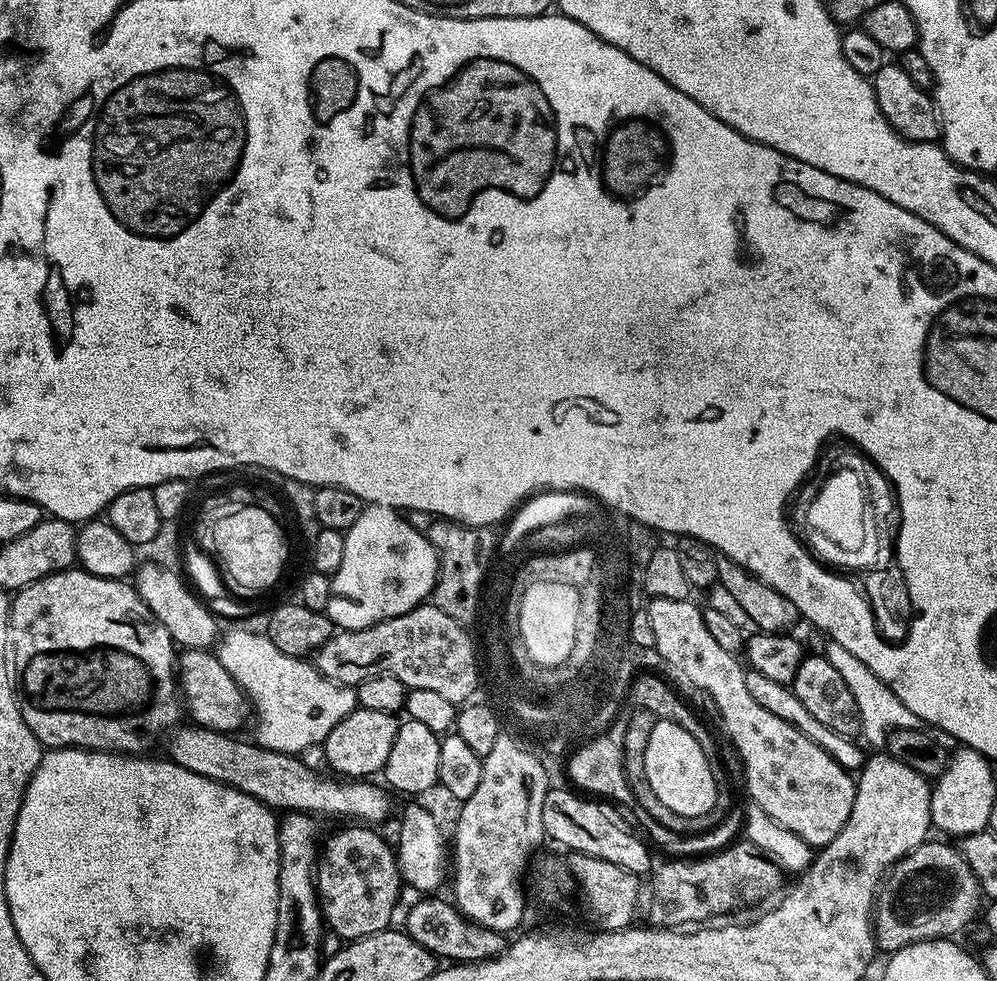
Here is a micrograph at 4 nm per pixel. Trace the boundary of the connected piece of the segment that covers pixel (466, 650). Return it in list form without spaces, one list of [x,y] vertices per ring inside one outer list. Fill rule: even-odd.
[[[431,602],[357,632],[337,631],[314,653],[314,666],[336,684],[356,686],[378,675],[393,675],[408,690],[435,690],[457,706],[477,695],[472,644],[465,625],[442,614]]]

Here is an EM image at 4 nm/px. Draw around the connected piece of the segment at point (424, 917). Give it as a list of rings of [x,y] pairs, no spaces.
[[[420,898],[420,901],[404,916],[403,931],[408,936],[433,953],[437,958],[443,958],[448,962],[475,962],[488,960],[497,956],[506,947],[505,933],[486,930],[478,926],[473,920],[468,920],[456,908],[455,903],[444,900],[432,900],[436,898]]]

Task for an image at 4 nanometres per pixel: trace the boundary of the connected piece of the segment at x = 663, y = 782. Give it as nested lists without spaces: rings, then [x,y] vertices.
[[[657,720],[650,730],[650,742],[646,742],[644,761],[650,790],[654,790],[662,806],[670,806],[674,814],[694,818],[706,814],[715,806],[718,786],[714,782],[714,774],[710,774],[706,754],[702,754],[702,746],[698,746],[698,742],[694,742],[682,726],[669,720]]]

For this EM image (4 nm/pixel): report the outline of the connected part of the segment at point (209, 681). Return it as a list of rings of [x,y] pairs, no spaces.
[[[190,648],[178,656],[178,691],[183,707],[192,715],[193,725],[227,732],[239,733],[240,727],[250,720],[250,701],[234,682],[230,670],[222,666],[215,651],[207,648]]]

